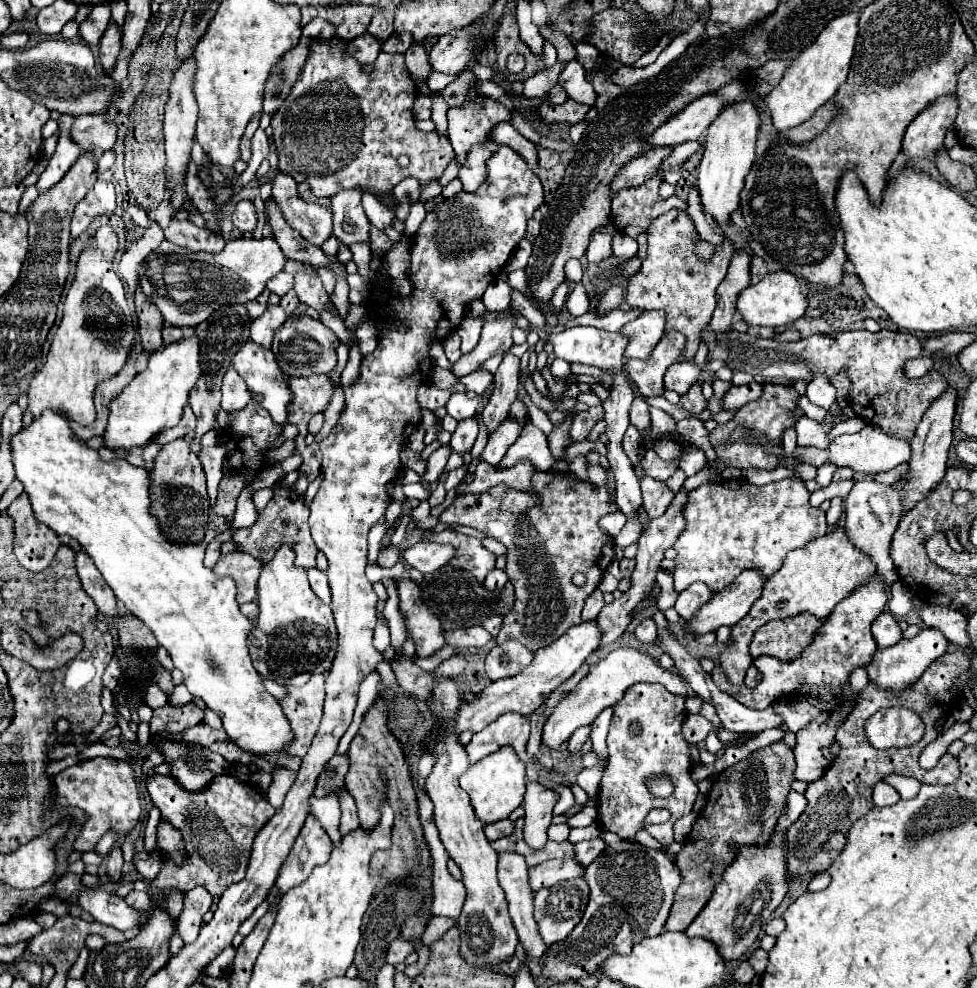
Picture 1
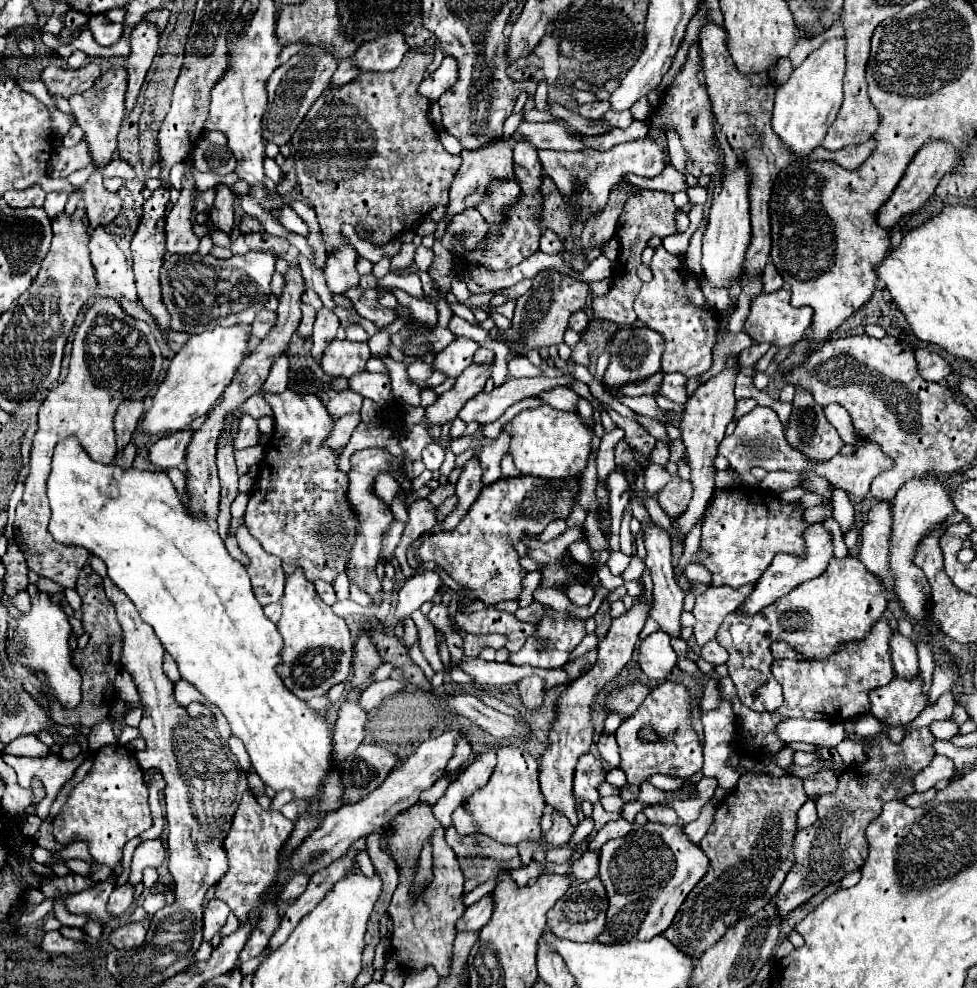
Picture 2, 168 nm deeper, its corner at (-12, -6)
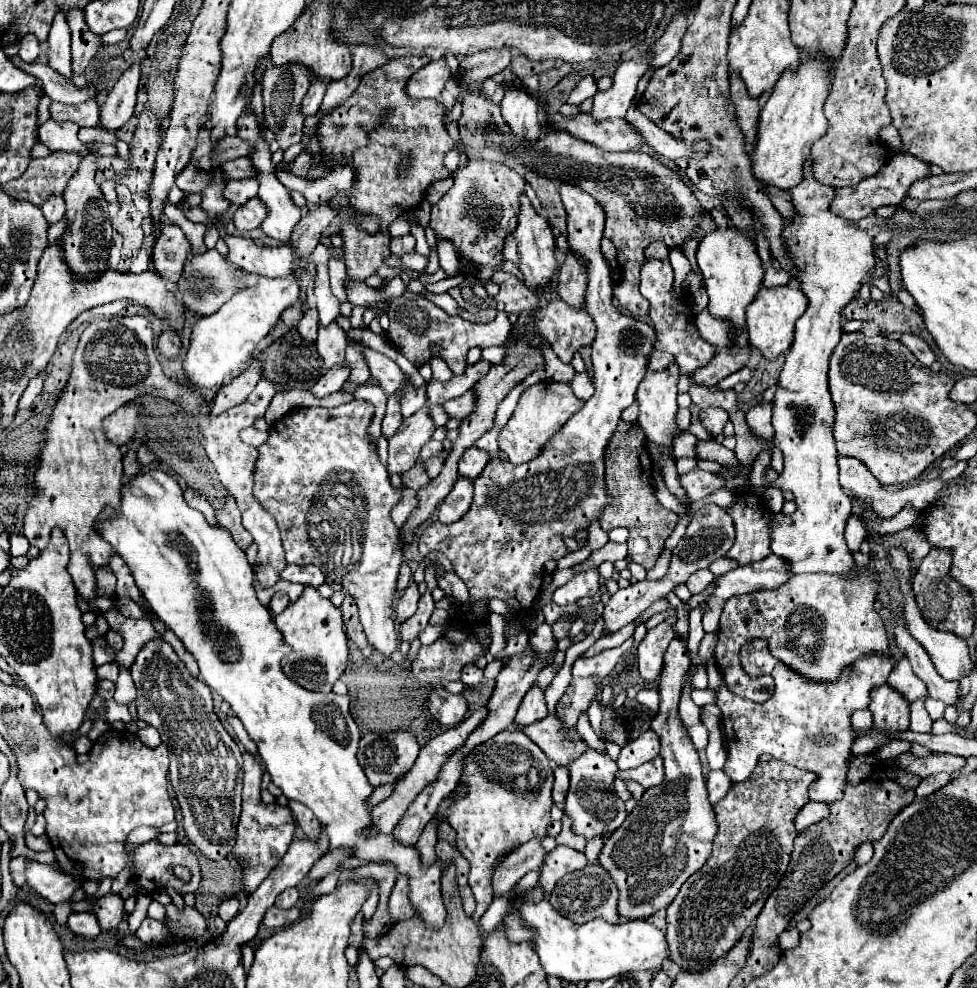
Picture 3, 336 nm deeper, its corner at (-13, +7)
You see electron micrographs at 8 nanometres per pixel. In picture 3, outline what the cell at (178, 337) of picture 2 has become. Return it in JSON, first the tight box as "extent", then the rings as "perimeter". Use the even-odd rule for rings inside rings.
{"extent":[157,329,181,357],"perimeter":[[[165,329],[163,333],[161,333],[161,337],[159,337],[159,341],[157,341],[157,347],[161,349],[161,353],[165,355],[165,357],[175,357],[177,353],[179,353],[179,347],[181,347],[181,341],[179,341],[179,335],[177,335],[177,331],[173,331],[173,329]]]}

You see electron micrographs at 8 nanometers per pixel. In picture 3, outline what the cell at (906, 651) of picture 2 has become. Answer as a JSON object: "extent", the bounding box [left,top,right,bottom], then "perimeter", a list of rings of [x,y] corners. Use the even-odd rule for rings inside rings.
{"extent":[887,657,927,701],"perimeter":[[[901,657],[901,661],[897,663],[897,667],[891,671],[887,683],[897,689],[899,693],[903,693],[909,701],[915,701],[923,695],[927,695],[927,689],[925,689],[925,683],[913,673],[913,667],[909,663],[907,657]]]}

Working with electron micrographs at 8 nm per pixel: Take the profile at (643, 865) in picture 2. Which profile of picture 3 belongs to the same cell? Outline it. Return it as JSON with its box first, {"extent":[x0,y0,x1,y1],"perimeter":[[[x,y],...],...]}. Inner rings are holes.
{"extent":[599,637,717,921],"perimeter":[[[675,637],[671,641],[669,649],[665,651],[665,667],[659,675],[659,701],[661,703],[659,703],[659,713],[651,721],[651,729],[659,735],[659,741],[661,741],[659,755],[663,757],[663,763],[665,763],[665,781],[643,793],[637,807],[627,815],[623,825],[619,829],[615,829],[611,833],[611,837],[605,839],[605,847],[599,853],[601,867],[605,867],[605,871],[613,877],[613,881],[619,889],[617,911],[621,917],[625,917],[629,921],[635,921],[635,919],[645,921],[653,913],[665,909],[667,903],[671,903],[671,899],[675,899],[675,895],[679,893],[679,887],[695,871],[699,871],[705,865],[705,861],[711,857],[711,845],[713,845],[713,837],[717,831],[715,813],[707,799],[707,787],[705,787],[705,777],[701,773],[701,761],[699,761],[697,749],[695,749],[691,737],[687,735],[685,725],[677,711],[683,679],[685,679],[685,673],[689,671],[689,665],[691,665],[691,657],[687,653],[687,647],[681,639]]]}

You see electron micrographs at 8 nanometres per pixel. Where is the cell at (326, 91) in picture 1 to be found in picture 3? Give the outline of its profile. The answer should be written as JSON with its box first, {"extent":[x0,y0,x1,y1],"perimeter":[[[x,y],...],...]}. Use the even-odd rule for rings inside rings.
{"extent":[315,55,455,281],"perimeter":[[[405,55],[363,75],[357,91],[339,107],[321,115],[315,131],[321,145],[319,163],[331,163],[331,169],[351,165],[355,171],[353,185],[345,193],[349,203],[343,207],[355,215],[339,227],[339,233],[343,237],[347,275],[359,281],[373,275],[383,265],[383,257],[389,255],[391,221],[415,209],[435,181],[451,177],[443,159],[455,147],[455,141],[445,131],[443,105],[435,99],[411,99],[407,95],[407,79],[427,61],[425,55]],[[403,159],[411,161],[405,175],[401,175]],[[369,215],[379,219],[377,233],[361,227],[361,217]]]}

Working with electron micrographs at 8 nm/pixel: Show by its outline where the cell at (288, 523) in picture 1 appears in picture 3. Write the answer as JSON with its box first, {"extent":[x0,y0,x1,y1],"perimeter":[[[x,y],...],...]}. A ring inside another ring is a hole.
{"extent":[253,401,405,657],"perimeter":[[[351,401],[347,405],[339,405],[335,409],[327,409],[327,407],[297,407],[289,413],[285,413],[277,425],[271,425],[269,429],[269,439],[257,449],[259,451],[259,457],[257,457],[257,469],[255,469],[255,487],[253,487],[253,495],[255,499],[261,503],[261,507],[277,521],[277,527],[281,531],[281,541],[283,541],[283,549],[285,549],[285,559],[287,563],[295,563],[295,565],[305,565],[305,563],[311,563],[311,565],[317,565],[325,577],[329,581],[335,581],[335,583],[341,583],[343,589],[349,591],[349,595],[355,599],[357,607],[359,607],[359,619],[361,619],[361,625],[365,629],[365,635],[369,639],[369,643],[379,651],[383,653],[385,657],[391,657],[393,651],[397,649],[399,645],[399,629],[397,629],[397,623],[395,623],[395,613],[393,613],[393,601],[397,599],[397,573],[399,573],[399,567],[403,563],[403,541],[401,541],[401,533],[399,529],[393,525],[391,521],[391,509],[395,507],[395,503],[401,501],[401,493],[405,487],[399,487],[395,489],[389,481],[389,473],[387,469],[379,463],[379,457],[377,457],[377,445],[371,441],[371,437],[367,435],[367,427],[371,423],[371,417],[373,417],[373,405],[367,403],[367,401]]]}

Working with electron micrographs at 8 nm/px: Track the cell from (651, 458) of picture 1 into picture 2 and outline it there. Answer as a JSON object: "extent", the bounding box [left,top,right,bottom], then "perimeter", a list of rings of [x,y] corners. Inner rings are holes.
{"extent":[644,464,670,494],"perimeter":[[[650,464],[644,470],[644,486],[650,494],[656,494],[658,490],[664,488],[664,484],[670,482],[670,474],[666,474],[666,470],[658,464]]]}

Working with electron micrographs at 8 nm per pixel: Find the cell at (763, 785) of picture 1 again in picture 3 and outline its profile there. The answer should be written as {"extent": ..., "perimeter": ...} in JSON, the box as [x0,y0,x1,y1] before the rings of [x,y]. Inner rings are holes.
{"extent":[667,763,815,971],"perimeter":[[[759,763],[749,779],[745,779],[743,783],[733,783],[729,793],[715,805],[719,829],[713,841],[713,855],[697,873],[693,873],[683,883],[679,895],[667,907],[667,941],[671,941],[671,961],[677,963],[681,969],[699,971],[707,967],[719,955],[725,955],[753,925],[767,897],[779,885],[789,865],[793,841],[797,837],[795,815],[803,807],[803,803],[809,801],[807,789],[813,781],[815,775],[787,763]]]}

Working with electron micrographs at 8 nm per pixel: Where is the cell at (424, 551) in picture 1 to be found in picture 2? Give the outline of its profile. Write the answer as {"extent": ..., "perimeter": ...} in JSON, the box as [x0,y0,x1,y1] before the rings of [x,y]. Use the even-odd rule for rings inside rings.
{"extent":[396,570,440,624],"perimeter":[[[430,570],[416,574],[412,580],[406,580],[406,584],[398,592],[396,620],[402,624],[406,618],[410,618],[412,612],[416,612],[424,602],[432,600],[438,588],[440,588],[440,576]]]}

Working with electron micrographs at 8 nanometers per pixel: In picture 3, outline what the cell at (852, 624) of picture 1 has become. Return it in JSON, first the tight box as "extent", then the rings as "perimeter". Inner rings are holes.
{"extent":[715,639,893,803],"perimeter":[[[755,639],[741,649],[741,665],[749,675],[769,673],[775,679],[775,693],[765,703],[753,703],[735,695],[725,683],[715,689],[715,705],[723,713],[723,733],[727,739],[727,761],[723,771],[733,783],[745,781],[755,769],[759,755],[771,753],[779,761],[817,775],[809,787],[809,799],[823,803],[841,799],[849,767],[845,759],[851,743],[855,741],[849,717],[853,711],[869,705],[869,693],[873,687],[887,681],[887,675],[893,669],[893,655],[867,655],[843,669],[835,681],[813,681],[779,663],[779,659],[767,651],[767,643],[763,643],[763,639]],[[819,733],[833,737],[833,745],[813,745],[811,737]]]}

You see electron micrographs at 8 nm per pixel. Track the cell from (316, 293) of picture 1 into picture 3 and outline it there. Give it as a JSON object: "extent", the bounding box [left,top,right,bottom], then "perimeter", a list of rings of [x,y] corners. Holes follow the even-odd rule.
{"extent":[317,323,347,367],"perimeter":[[[337,323],[319,325],[317,335],[317,351],[325,361],[325,367],[333,367],[337,363],[345,361],[345,347],[347,347],[347,335]]]}

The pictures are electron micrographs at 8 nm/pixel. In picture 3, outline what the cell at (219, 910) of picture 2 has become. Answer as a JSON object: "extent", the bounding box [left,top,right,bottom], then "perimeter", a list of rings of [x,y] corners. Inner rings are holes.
{"extent":[217,899,239,923],"perimeter":[[[225,899],[225,901],[219,905],[217,915],[219,915],[223,921],[229,923],[229,921],[237,915],[237,911],[239,911],[239,901],[237,901],[237,899]]]}

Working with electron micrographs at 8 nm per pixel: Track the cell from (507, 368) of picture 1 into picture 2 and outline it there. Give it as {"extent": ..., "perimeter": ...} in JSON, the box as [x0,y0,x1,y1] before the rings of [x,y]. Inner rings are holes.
{"extent":[478,430,510,484],"perimeter":[[[502,430],[492,446],[484,446],[480,450],[478,460],[482,464],[482,484],[492,484],[502,478],[500,460],[508,452],[508,444],[510,444],[510,436],[508,436],[508,432]]]}

